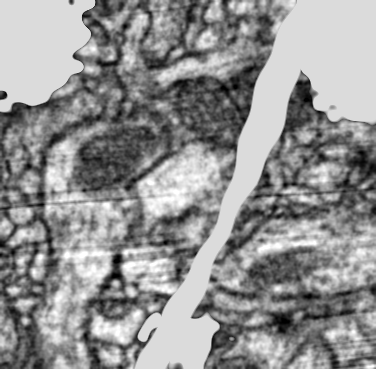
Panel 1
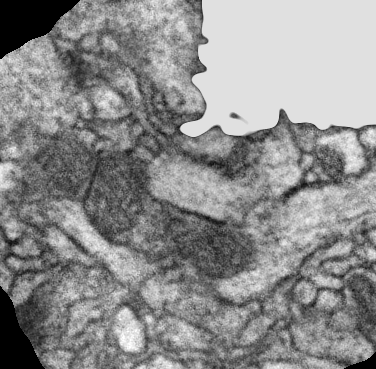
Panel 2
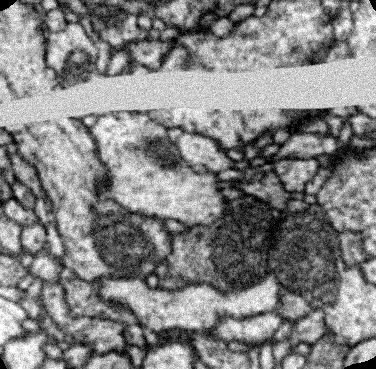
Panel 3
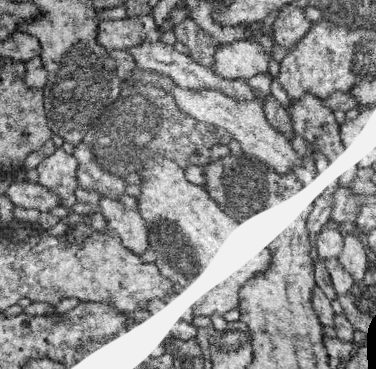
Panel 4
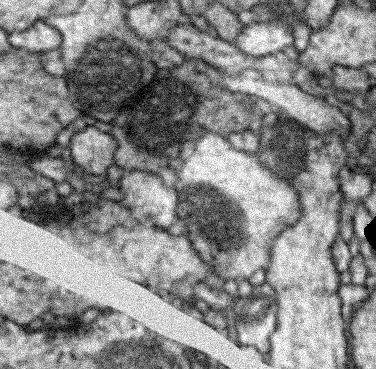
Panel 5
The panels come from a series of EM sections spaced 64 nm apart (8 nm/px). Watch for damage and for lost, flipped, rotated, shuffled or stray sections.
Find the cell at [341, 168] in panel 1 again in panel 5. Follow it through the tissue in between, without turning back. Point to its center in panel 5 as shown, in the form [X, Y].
[93, 151]

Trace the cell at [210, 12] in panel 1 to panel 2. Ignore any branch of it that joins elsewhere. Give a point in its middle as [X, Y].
[26, 247]

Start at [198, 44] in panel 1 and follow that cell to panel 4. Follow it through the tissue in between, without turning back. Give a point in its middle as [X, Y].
[160, 59]

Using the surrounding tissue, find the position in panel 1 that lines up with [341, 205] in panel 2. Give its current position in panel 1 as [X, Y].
[71, 293]

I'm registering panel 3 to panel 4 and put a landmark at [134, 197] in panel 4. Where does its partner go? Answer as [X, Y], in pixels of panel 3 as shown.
[212, 181]

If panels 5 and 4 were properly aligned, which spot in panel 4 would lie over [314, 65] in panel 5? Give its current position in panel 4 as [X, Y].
[286, 94]

